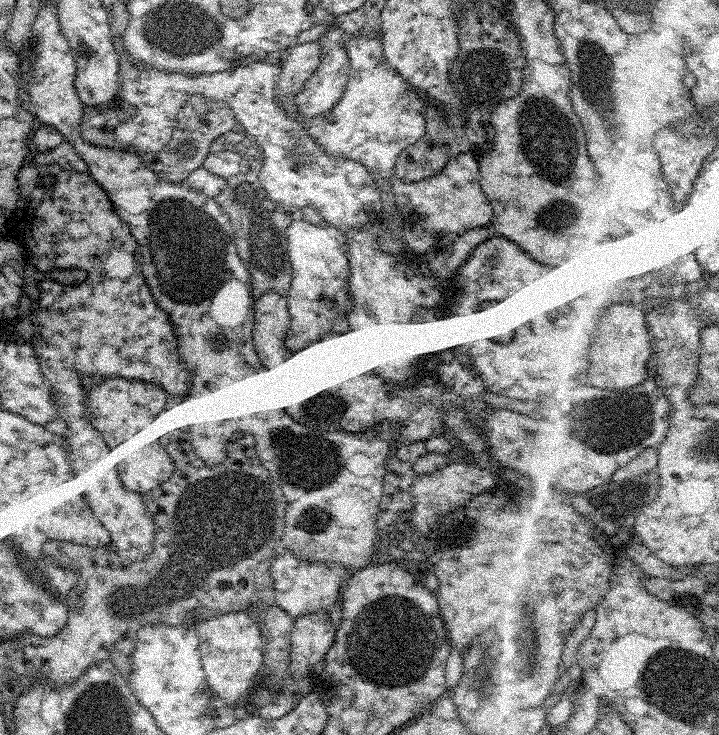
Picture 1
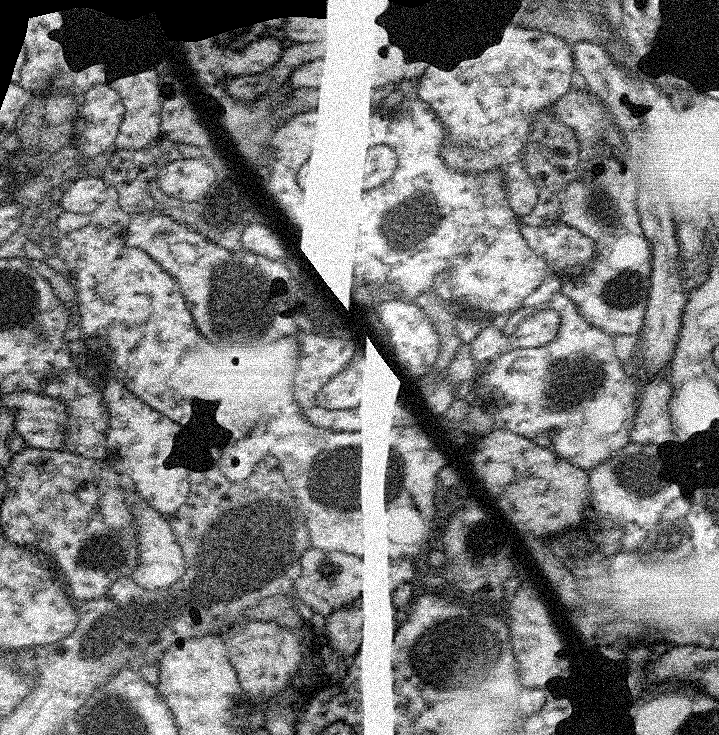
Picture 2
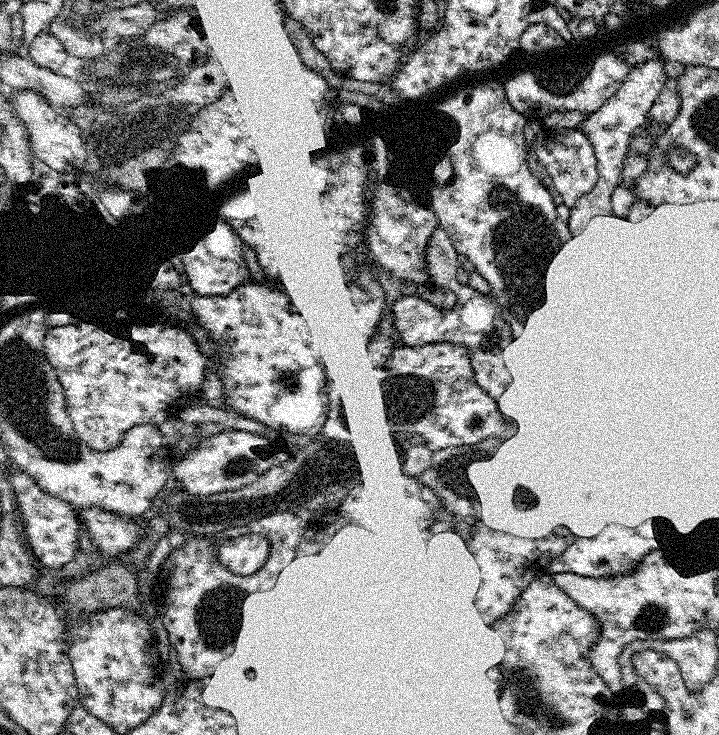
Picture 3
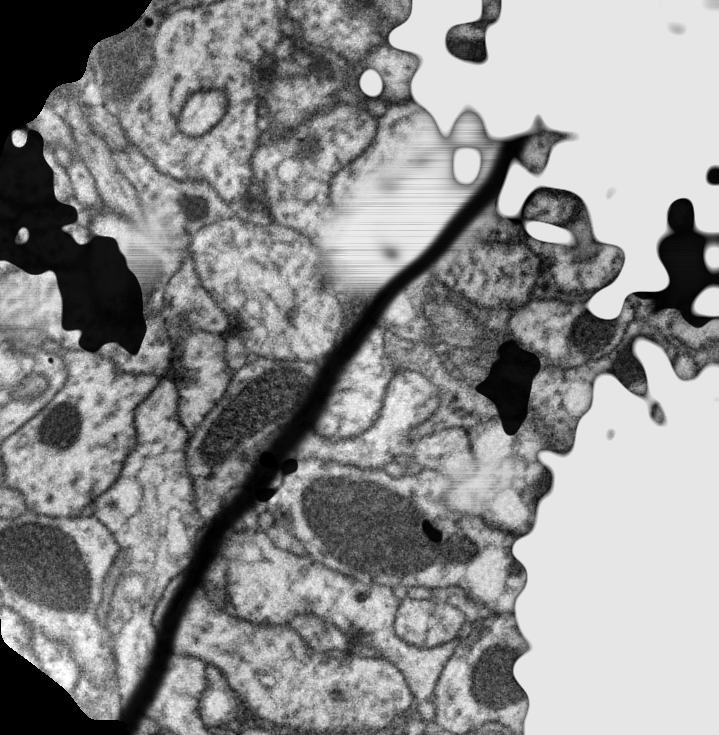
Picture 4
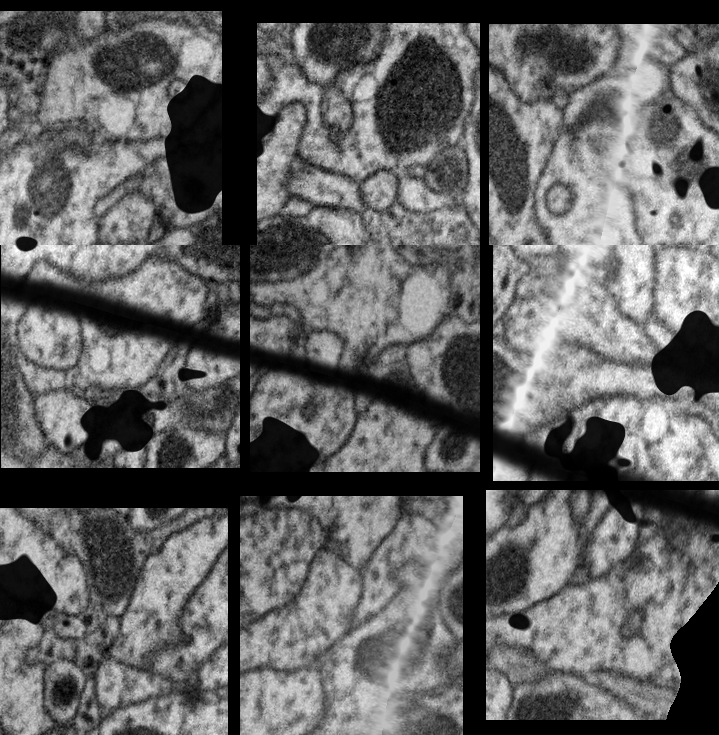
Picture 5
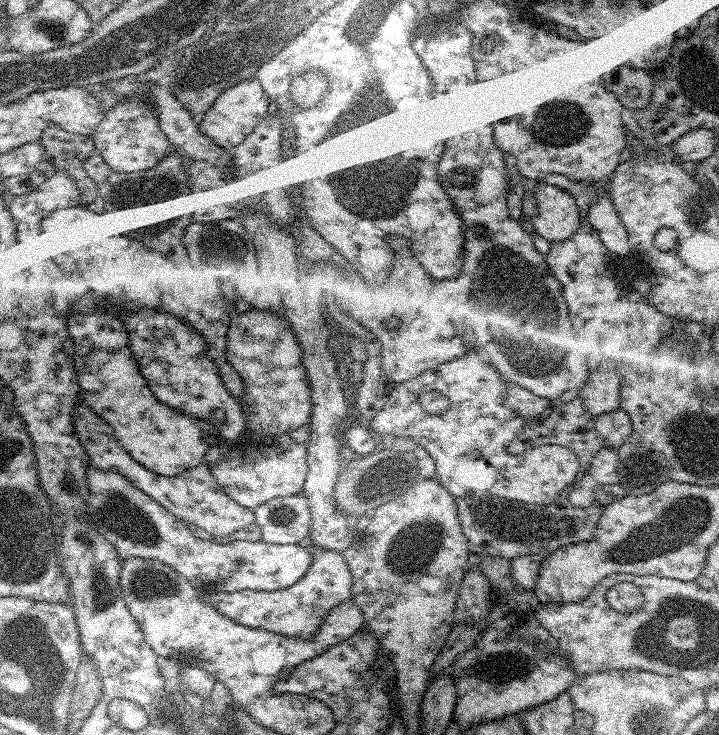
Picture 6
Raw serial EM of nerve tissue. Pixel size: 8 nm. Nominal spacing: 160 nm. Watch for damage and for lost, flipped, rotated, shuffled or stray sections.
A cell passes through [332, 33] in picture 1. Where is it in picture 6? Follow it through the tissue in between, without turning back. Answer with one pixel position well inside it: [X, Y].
[309, 88]

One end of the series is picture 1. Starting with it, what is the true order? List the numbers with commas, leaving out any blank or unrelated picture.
1, 2, 5, 6, 4, 3

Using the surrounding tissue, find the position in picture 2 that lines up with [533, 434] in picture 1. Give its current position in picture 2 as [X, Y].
[557, 472]

